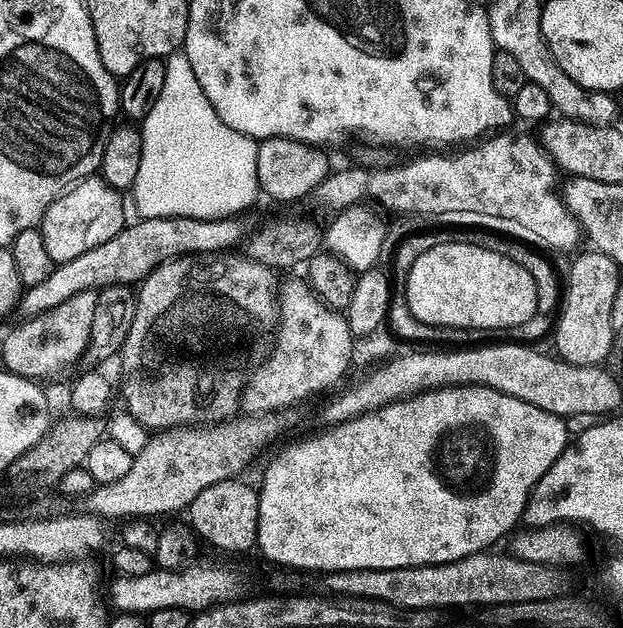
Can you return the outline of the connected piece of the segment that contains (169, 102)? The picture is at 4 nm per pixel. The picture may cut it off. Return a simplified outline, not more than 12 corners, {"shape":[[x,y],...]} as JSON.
{"shape":[[201,94],[140,124],[144,220],[252,207],[259,141]]}

